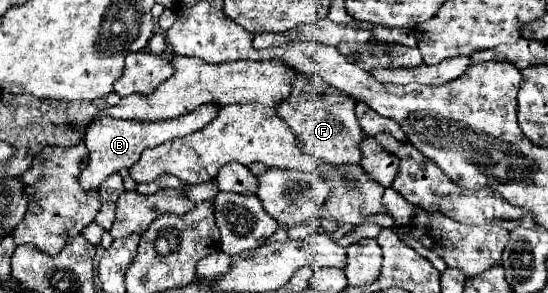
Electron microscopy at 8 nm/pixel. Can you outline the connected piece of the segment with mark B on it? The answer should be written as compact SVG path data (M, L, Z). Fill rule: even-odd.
M202 105L196 111L170 119L170 121L160 121L160 123L134 123L134 121L122 121L122 119L112 119L112 117L102 117L98 123L92 123L86 129L86 147L90 151L90 161L86 165L86 169L80 173L78 181L82 183L84 191L98 191L100 183L110 175L110 173L118 173L124 167L130 167L138 161L140 153L148 147L156 147L162 145L164 141L176 139L176 137L184 137L190 135L192 131L202 129L208 121L212 121L218 113L216 105Z

